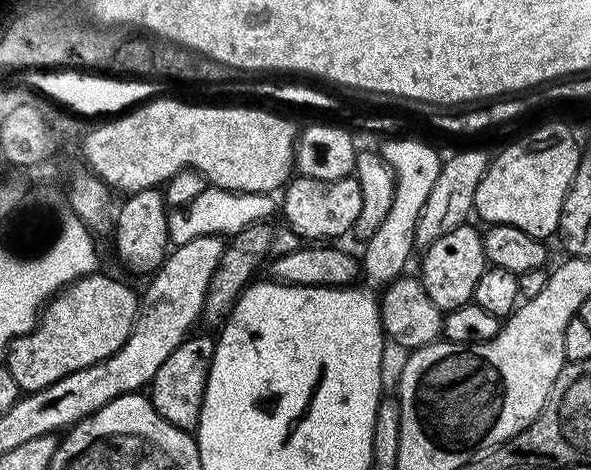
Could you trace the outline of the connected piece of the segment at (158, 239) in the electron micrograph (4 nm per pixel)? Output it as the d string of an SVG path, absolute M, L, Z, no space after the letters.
M160 189L140 190L128 195L126 202L121 207L116 207L115 217L111 222L111 239L113 246L117 249L117 258L133 274L152 275L165 263L165 257L169 255L171 243L169 240L169 219L171 217L170 207L165 204L164 193Z

